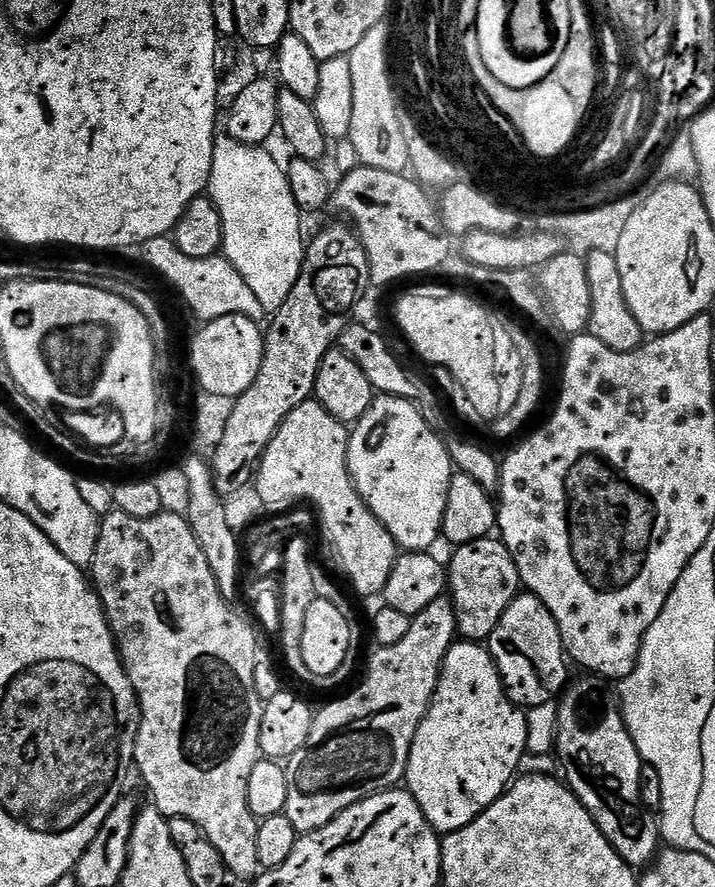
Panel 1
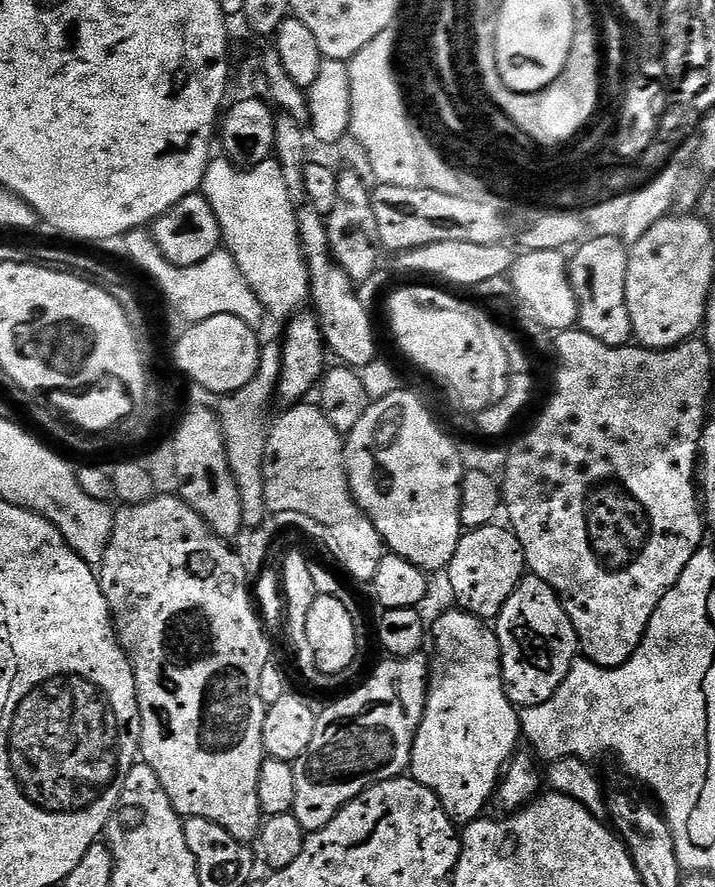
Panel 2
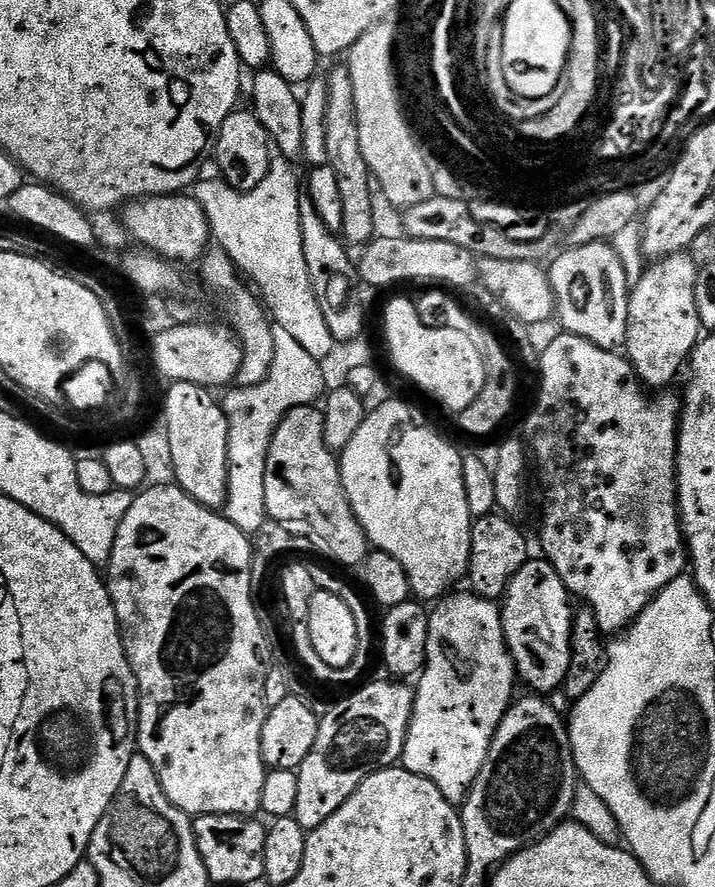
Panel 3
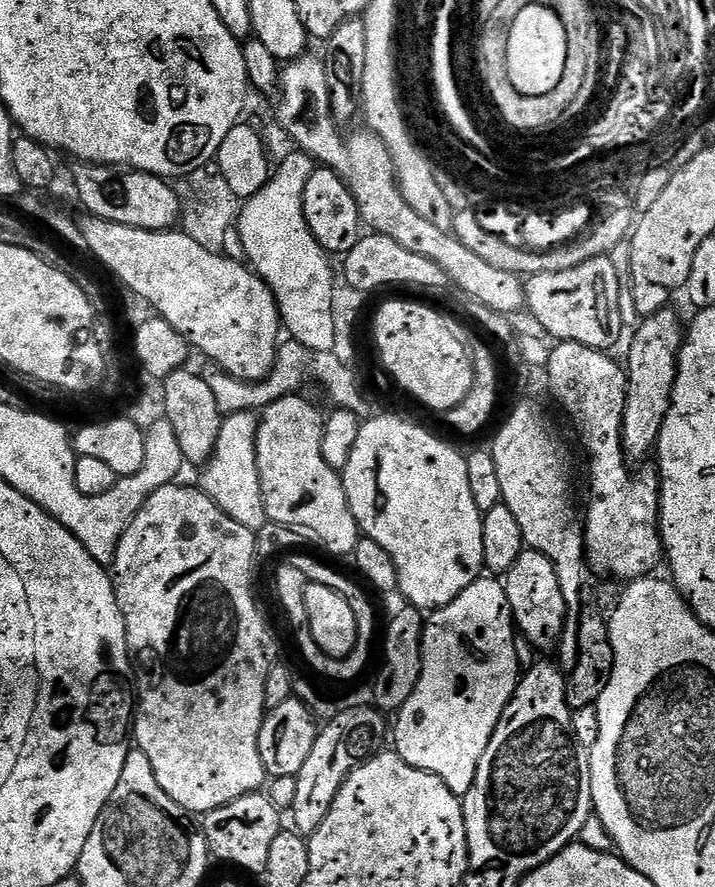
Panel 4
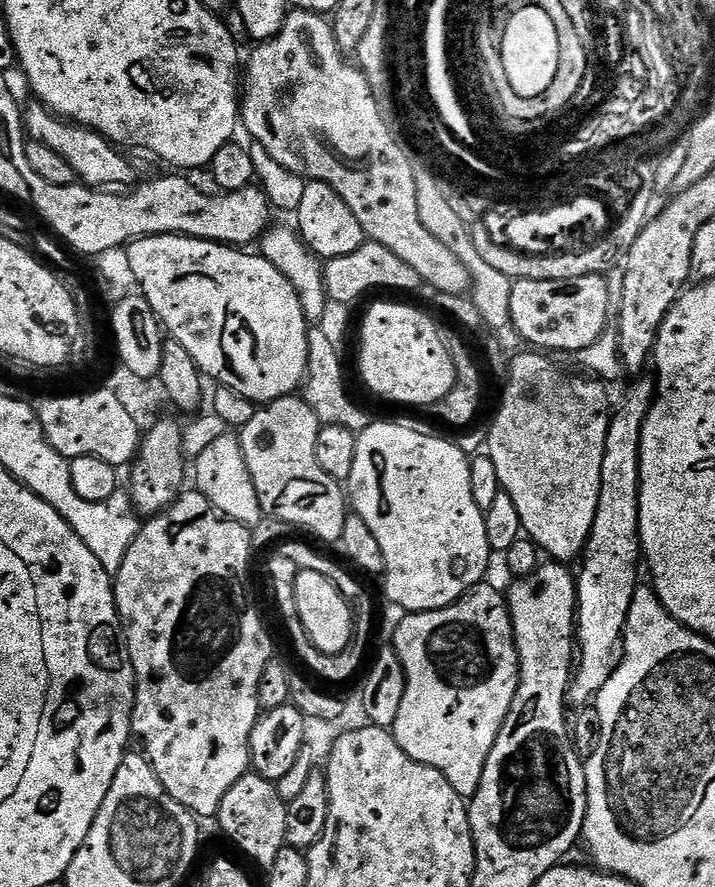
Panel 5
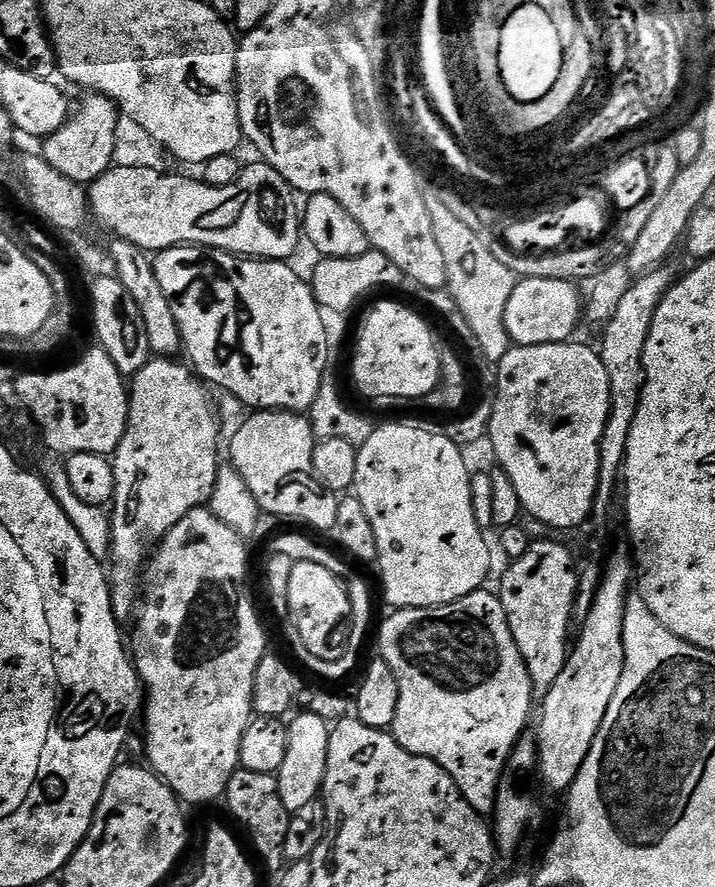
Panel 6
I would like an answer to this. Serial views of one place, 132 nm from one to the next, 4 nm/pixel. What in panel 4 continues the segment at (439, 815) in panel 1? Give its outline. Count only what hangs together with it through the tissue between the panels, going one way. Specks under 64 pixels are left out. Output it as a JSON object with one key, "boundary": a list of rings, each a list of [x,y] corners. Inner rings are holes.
{"boundary":[[[487,578],[475,580],[470,586],[466,586],[466,590],[462,590],[462,594],[458,594],[458,598],[454,598],[454,602],[450,602],[445,608],[435,609],[427,617],[424,637],[420,643],[424,657],[422,658],[422,670],[418,678],[418,686],[414,686],[414,694],[410,694],[410,698],[406,698],[406,702],[394,716],[394,720],[396,720],[396,745],[394,745],[396,755],[401,756],[410,766],[414,766],[418,770],[426,770],[430,774],[442,778],[442,782],[446,782],[446,786],[450,786],[453,794],[461,798],[470,790],[470,786],[474,786],[474,774],[478,774],[478,762],[482,762],[482,754],[486,754],[486,746],[490,746],[490,738],[494,734],[510,698],[515,694],[516,685],[519,684],[522,675],[520,656],[516,653],[518,632],[514,627],[512,611],[506,598],[506,590],[499,579],[488,579],[492,580],[487,580]]]}

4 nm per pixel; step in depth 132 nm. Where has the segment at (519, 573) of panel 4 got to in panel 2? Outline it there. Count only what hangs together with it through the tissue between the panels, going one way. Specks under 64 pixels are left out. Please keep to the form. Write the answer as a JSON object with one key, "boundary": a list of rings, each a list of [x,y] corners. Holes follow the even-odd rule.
{"boundary":[[[525,575],[514,594],[506,598],[506,606],[502,606],[494,621],[494,631],[504,667],[504,682],[512,703],[523,710],[550,702],[558,686],[566,682],[572,664],[578,659],[576,631],[560,595],[549,584],[542,582],[542,578]]]}

